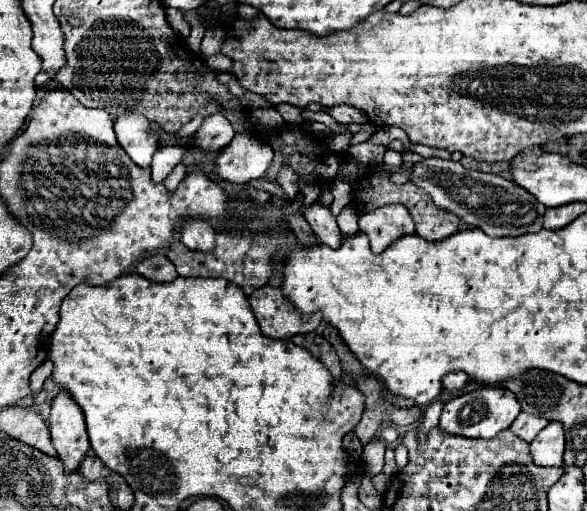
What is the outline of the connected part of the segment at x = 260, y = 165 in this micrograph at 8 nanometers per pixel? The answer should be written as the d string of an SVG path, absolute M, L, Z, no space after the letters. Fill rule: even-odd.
M236 134L218 156L214 174L226 182L246 184L254 178L262 178L270 168L272 158L274 150L258 142L252 134Z

